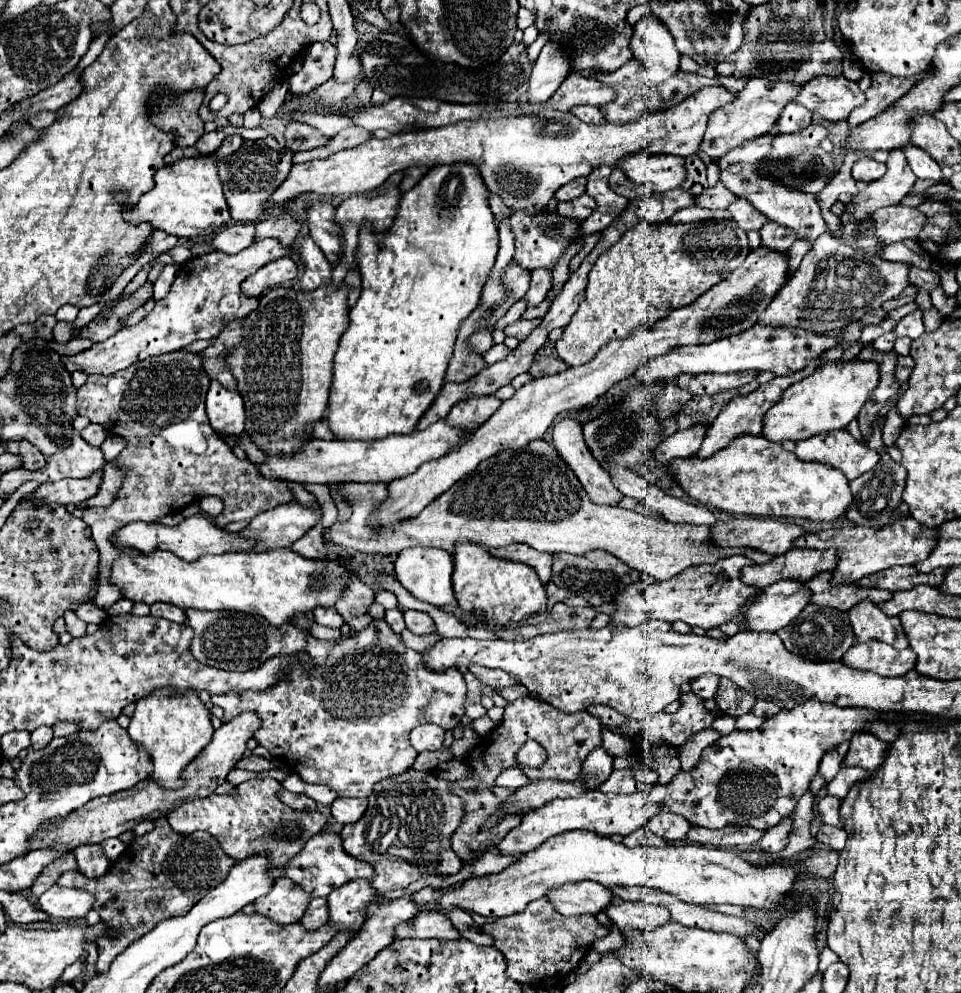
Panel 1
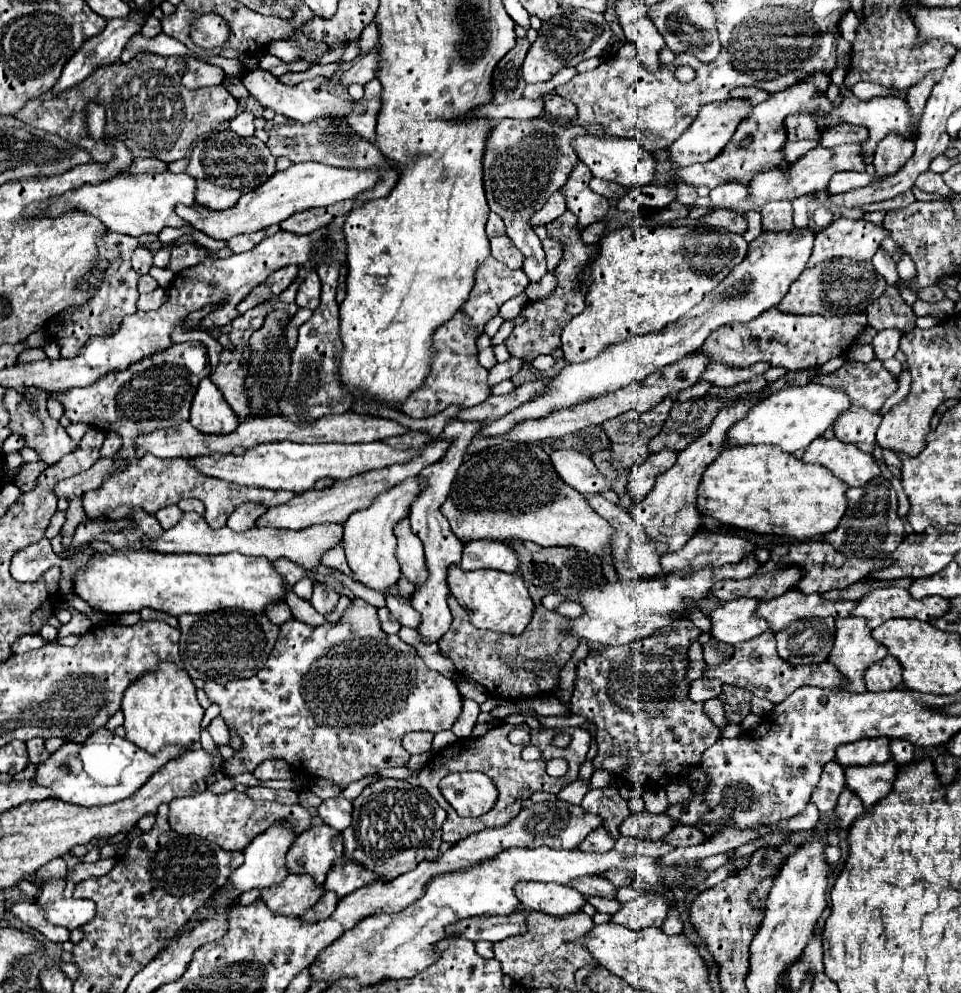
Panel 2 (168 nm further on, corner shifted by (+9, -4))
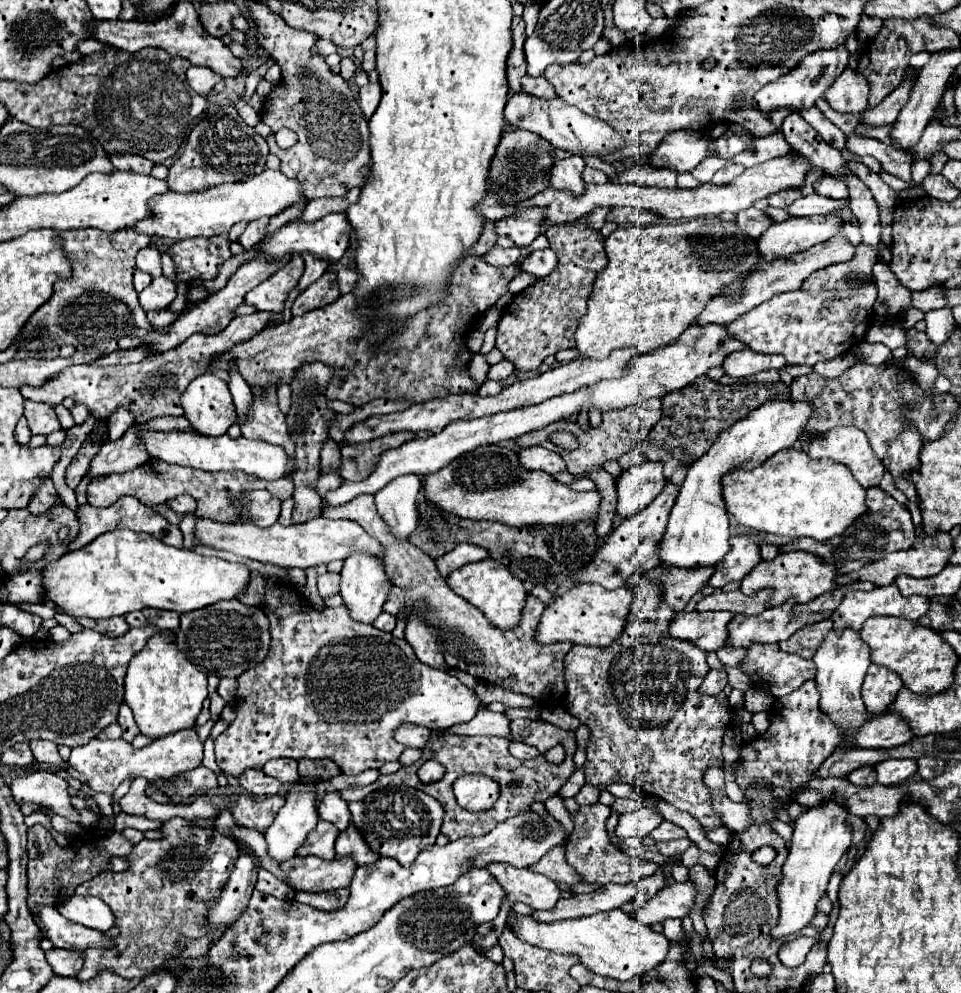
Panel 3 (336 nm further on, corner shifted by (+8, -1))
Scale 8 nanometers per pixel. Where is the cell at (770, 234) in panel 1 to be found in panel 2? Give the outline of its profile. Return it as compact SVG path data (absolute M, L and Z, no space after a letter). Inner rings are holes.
M774 201L766 203L762 209L762 225L764 231L790 231L792 223L792 203L790 201Z

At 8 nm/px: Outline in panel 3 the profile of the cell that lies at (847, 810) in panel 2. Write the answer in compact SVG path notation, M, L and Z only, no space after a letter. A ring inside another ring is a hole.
M863 766L855 772L851 772L851 776L847 776L847 780L855 786L871 786L875 782L875 772L873 766Z

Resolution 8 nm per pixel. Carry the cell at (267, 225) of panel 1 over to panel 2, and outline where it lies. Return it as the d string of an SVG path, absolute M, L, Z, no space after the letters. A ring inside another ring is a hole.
M342 201L342 203L334 203L330 207L322 207L322 209L306 209L302 213L296 213L292 217L288 217L286 221L282 221L278 225L270 225L266 229L266 235L274 235L276 231L282 231L282 229L298 233L298 235L312 233L312 231L316 231L320 227L326 227L336 217L350 213L352 207L354 207L354 201Z

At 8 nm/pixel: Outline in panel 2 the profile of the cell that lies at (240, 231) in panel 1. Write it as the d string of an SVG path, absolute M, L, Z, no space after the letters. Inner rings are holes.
M256 231L256 233L248 233L248 235L236 235L234 239L228 241L228 247L234 253L244 253L244 251L250 251L254 245L258 245L264 237L266 237L266 231Z

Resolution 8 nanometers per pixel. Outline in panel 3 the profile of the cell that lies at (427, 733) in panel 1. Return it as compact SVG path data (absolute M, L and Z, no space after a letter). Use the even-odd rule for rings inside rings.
M413 724L399 726L395 732L397 742L401 742L403 746L413 746L413 748L423 748L429 742L429 736L431 736L431 730L423 726L413 726Z

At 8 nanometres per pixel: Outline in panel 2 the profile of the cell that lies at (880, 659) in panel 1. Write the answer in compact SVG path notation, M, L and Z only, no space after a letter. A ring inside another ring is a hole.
M886 655L882 661L866 669L864 679L866 679L866 689L872 693L892 691L902 685L902 667L898 661L894 661L894 657Z

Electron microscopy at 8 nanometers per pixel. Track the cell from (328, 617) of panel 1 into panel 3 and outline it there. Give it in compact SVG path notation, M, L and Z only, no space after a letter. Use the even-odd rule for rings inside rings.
M323 574L317 578L317 588L319 588L319 594L321 598L327 598L327 596L333 596L339 592L339 574Z

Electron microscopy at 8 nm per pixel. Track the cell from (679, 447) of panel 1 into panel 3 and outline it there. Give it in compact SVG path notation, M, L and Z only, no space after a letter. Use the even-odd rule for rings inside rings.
M643 462L633 466L631 470L625 470L617 480L619 516L627 518L643 510L661 492L663 484L663 462Z

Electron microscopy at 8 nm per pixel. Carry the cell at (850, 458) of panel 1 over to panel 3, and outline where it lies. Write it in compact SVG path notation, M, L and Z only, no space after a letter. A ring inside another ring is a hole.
M843 426L825 432L821 438L811 442L807 454L815 460L829 458L845 464L853 472L855 480L865 488L877 486L885 470L881 460L873 454L865 432L855 426Z

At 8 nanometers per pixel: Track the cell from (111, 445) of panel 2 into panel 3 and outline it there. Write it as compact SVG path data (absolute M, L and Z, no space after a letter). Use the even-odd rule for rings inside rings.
M119 408L119 410L107 420L109 440L119 440L119 438L131 428L131 424L135 424L135 418L131 416L131 412L125 412L123 408Z

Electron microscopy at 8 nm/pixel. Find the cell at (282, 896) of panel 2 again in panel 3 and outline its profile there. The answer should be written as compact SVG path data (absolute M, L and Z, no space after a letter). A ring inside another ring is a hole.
M297 856L281 868L285 868L289 878L287 886L295 892L331 892L337 888L347 888L355 874L355 864L351 864L351 860L325 862L315 856Z

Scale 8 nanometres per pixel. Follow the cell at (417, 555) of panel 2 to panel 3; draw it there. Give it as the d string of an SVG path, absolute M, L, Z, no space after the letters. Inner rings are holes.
M401 476L375 494L379 516L389 526L389 532L399 540L407 540L411 532L417 528L419 490L421 490L419 476Z

